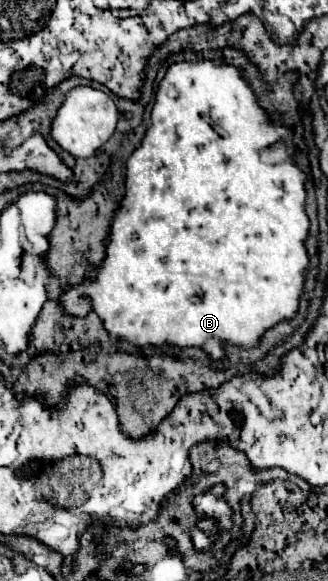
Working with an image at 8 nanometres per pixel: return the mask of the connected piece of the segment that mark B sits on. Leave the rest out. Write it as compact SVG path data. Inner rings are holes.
M198 61L198 63L176 63L176 65L172 65L172 67L170 67L170 69L168 69L168 71L166 71L166 77L164 77L164 81L162 81L162 83L160 83L160 91L158 91L158 95L156 95L156 103L154 103L154 109L152 109L152 125L150 125L150 127L148 127L148 131L146 131L146 137L144 137L144 141L142 141L142 145L140 145L140 149L136 149L136 151L134 151L134 153L132 153L132 155L130 155L130 159L128 159L128 163L126 163L126 187L128 187L128 193L126 193L126 197L124 197L124 201L122 201L122 205L120 205L120 209L118 209L118 213L116 213L116 219L114 219L114 225L112 225L112 233L110 233L110 237L108 237L108 251L106 251L106 261L104 261L104 263L102 263L102 267L100 267L100 275L98 275L98 281L96 281L96 283L84 283L84 285L76 285L76 287L72 287L72 289L70 289L70 291L68 291L68 293L66 293L66 295L62 295L62 297L60 297L60 303L62 303L62 305L64 305L64 307L66 307L66 311L68 311L68 313L70 313L70 315L78 315L78 317L84 317L84 315L86 315L86 313L88 313L88 311L90 311L90 309L94 309L94 311L96 311L96 313L98 313L98 315L100 315L100 317L102 317L102 319L104 319L104 327L106 327L106 329L108 329L108 331L110 331L110 333L112 333L112 335L116 335L116 337L122 337L122 339L130 339L130 341L132 341L132 343L136 343L136 345L138 345L138 347L144 347L144 345L162 345L162 343L172 343L172 345L178 345L178 347L186 347L186 345L202 345L202 347L204 347L204 349L206 349L206 351L208 351L208 353L210 353L210 355L212 355L212 357L214 357L214 359L218 359L218 357L220 357L220 355L222 355L222 341L228 341L228 343L236 343L236 345L242 345L242 347L246 347L246 349L250 349L250 347L254 347L254 345L256 345L256 343L258 343L258 339L260 339L260 335L262 335L262 333L264 333L264 331L266 331L266 329L268 329L268 327L274 327L274 325L276 325L276 323L280 323L280 321L286 321L286 319L290 319L290 317L292 317L292 315L294 315L294 313L296 313L296 309L298 309L298 297L300 297L300 291L302 291L302 285L304 285L304 275L302 275L302 273L304 273L304 267L306 267L306 265L308 265L308 255L306 255L306 247L304 247L304 239L306 239L306 233L308 233L308 227L310 227L310 221L308 221L308 217L306 217L306 211L304 211L304 199L306 199L306 191L304 191L304 173L302 173L302 171L300 171L300 169L298 169L298 167L294 167L294 165L292 165L292 163L290 163L290 161L286 161L286 159L284 159L284 161L278 161L278 163L276 163L276 165L272 165L272 163L266 163L266 161L262 161L262 157L259 157L259 152L260 152L260 151L261 151L261 150L262 150L262 151L270 151L270 149L276 149L276 145L280 145L280 143L282 143L282 139L284 139L284 138L285 138L285 134L286 134L286 127L285 127L285 126L283 126L283 125L281 125L281 124L274 124L274 123L272 123L272 122L271 122L271 121L270 121L270 119L269 119L269 116L268 116L268 114L267 114L267 113L264 113L264 111L262 111L262 109L260 109L260 107L258 107L258 103L256 103L256 99L254 99L254 93L252 93L252 89L250 89L250 87L248 87L248 85L246 85L246 83L244 83L244 79L242 79L242 77L240 77L240 71L238 71L238 69L236 69L236 67L234 67L234 65L228 65L228 63L226 63L226 61L220 61L220 63L212 63L212 61ZM172 90L175 90L175 91L177 91L177 92L178 92L178 96L179 96L179 93L180 93L180 95L182 95L182 97L186 97L186 99L188 99L188 101L190 101L190 103L194 103L194 107L196 107L196 109L198 109L198 111L200 111L200 113L201 113L201 116L202 116L202 117L203 117L203 118L204 118L204 119L205 119L205 120L206 120L206 116L208 116L208 117L209 117L209 118L210 118L210 119L211 119L211 121L212 121L212 122L213 122L213 123L214 123L214 124L215 124L215 125L216 125L216 126L217 126L217 127L218 127L218 128L220 128L220 129L221 129L221 130L222 130L222 131L223 131L223 135L222 135L222 136L221 136L221 137L220 137L220 135L218 135L218 133L216 133L216 131L214 131L214 129L212 129L212 127L210 127L210 125L208 125L208 123L206 123L206 121L204 121L204 119L202 119L202 117L200 117L200 113L198 113L198 111L194 111L194 107L192 107L192 105L190 105L190 103L186 103L186 101L180 101L180 99L172 99L172 97L170 97L170 91L172 91Z

